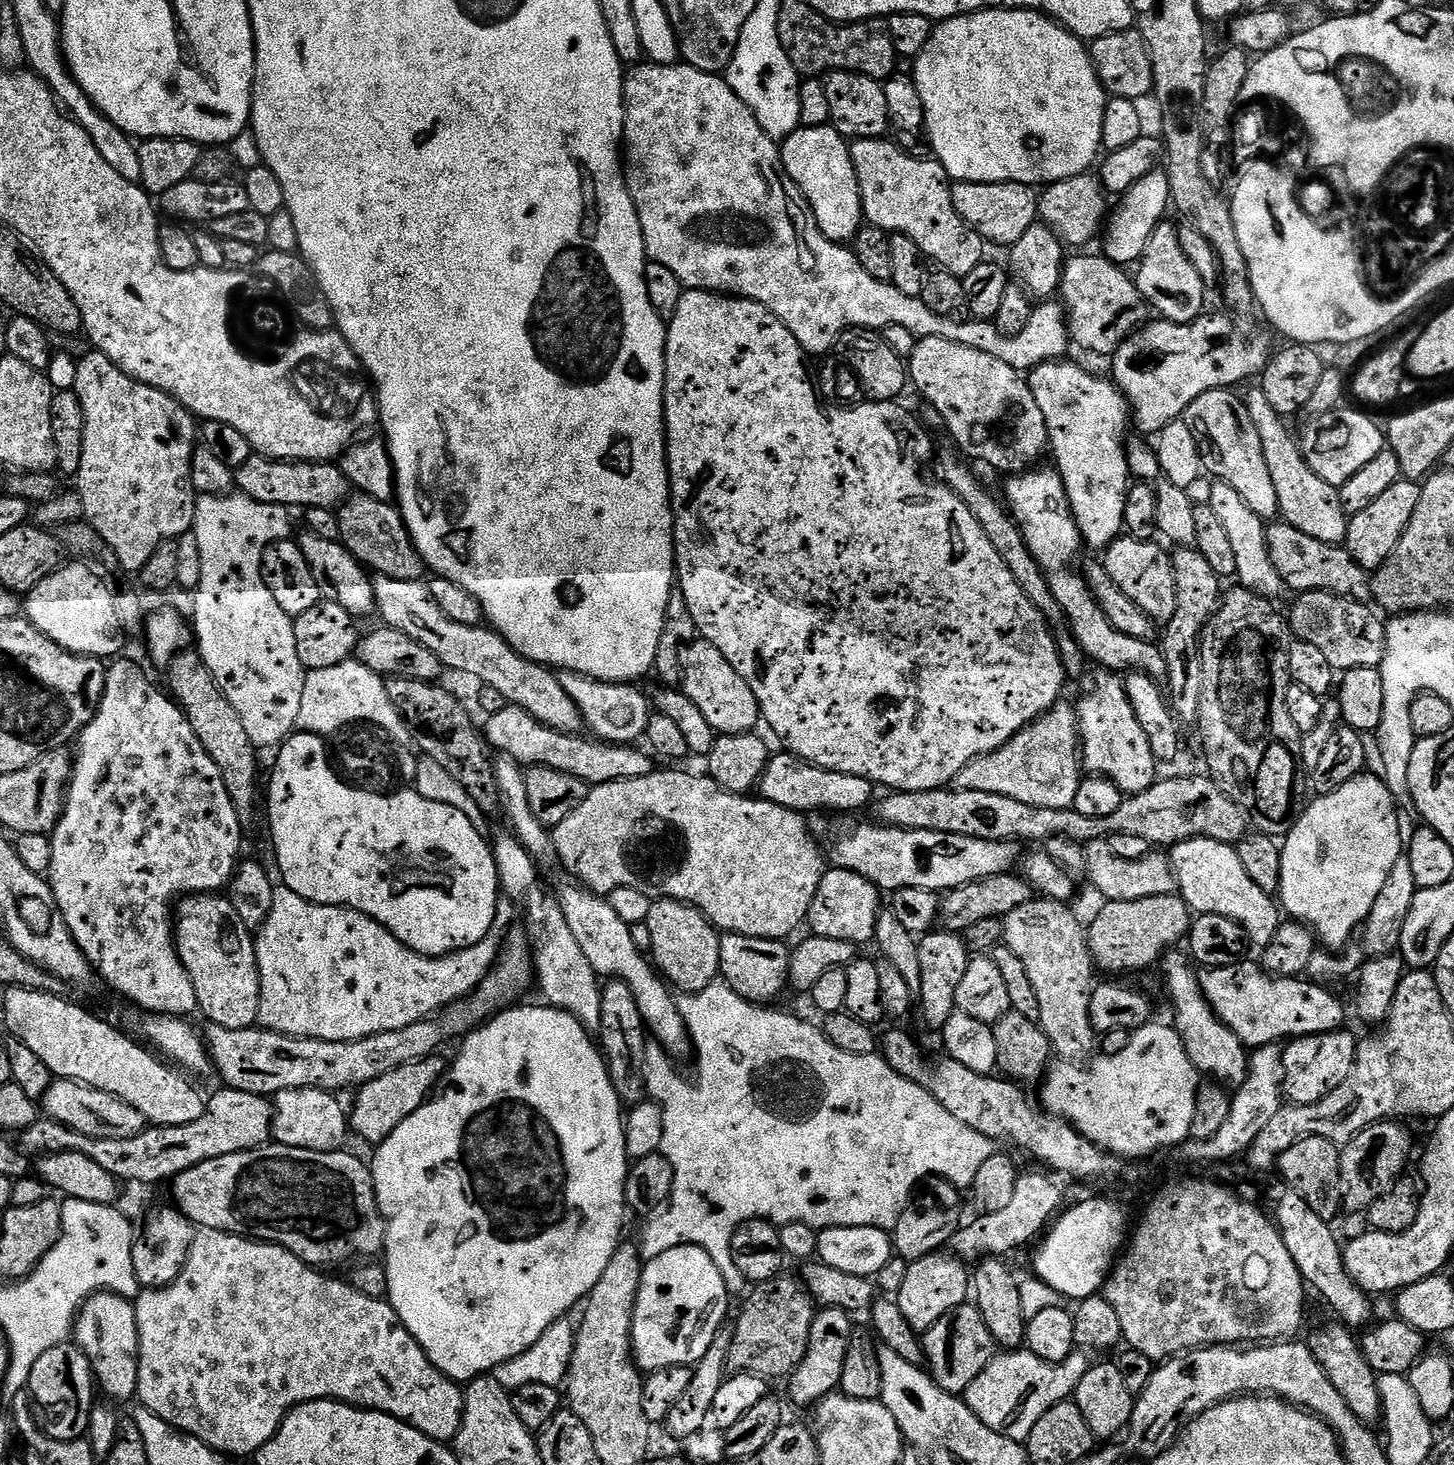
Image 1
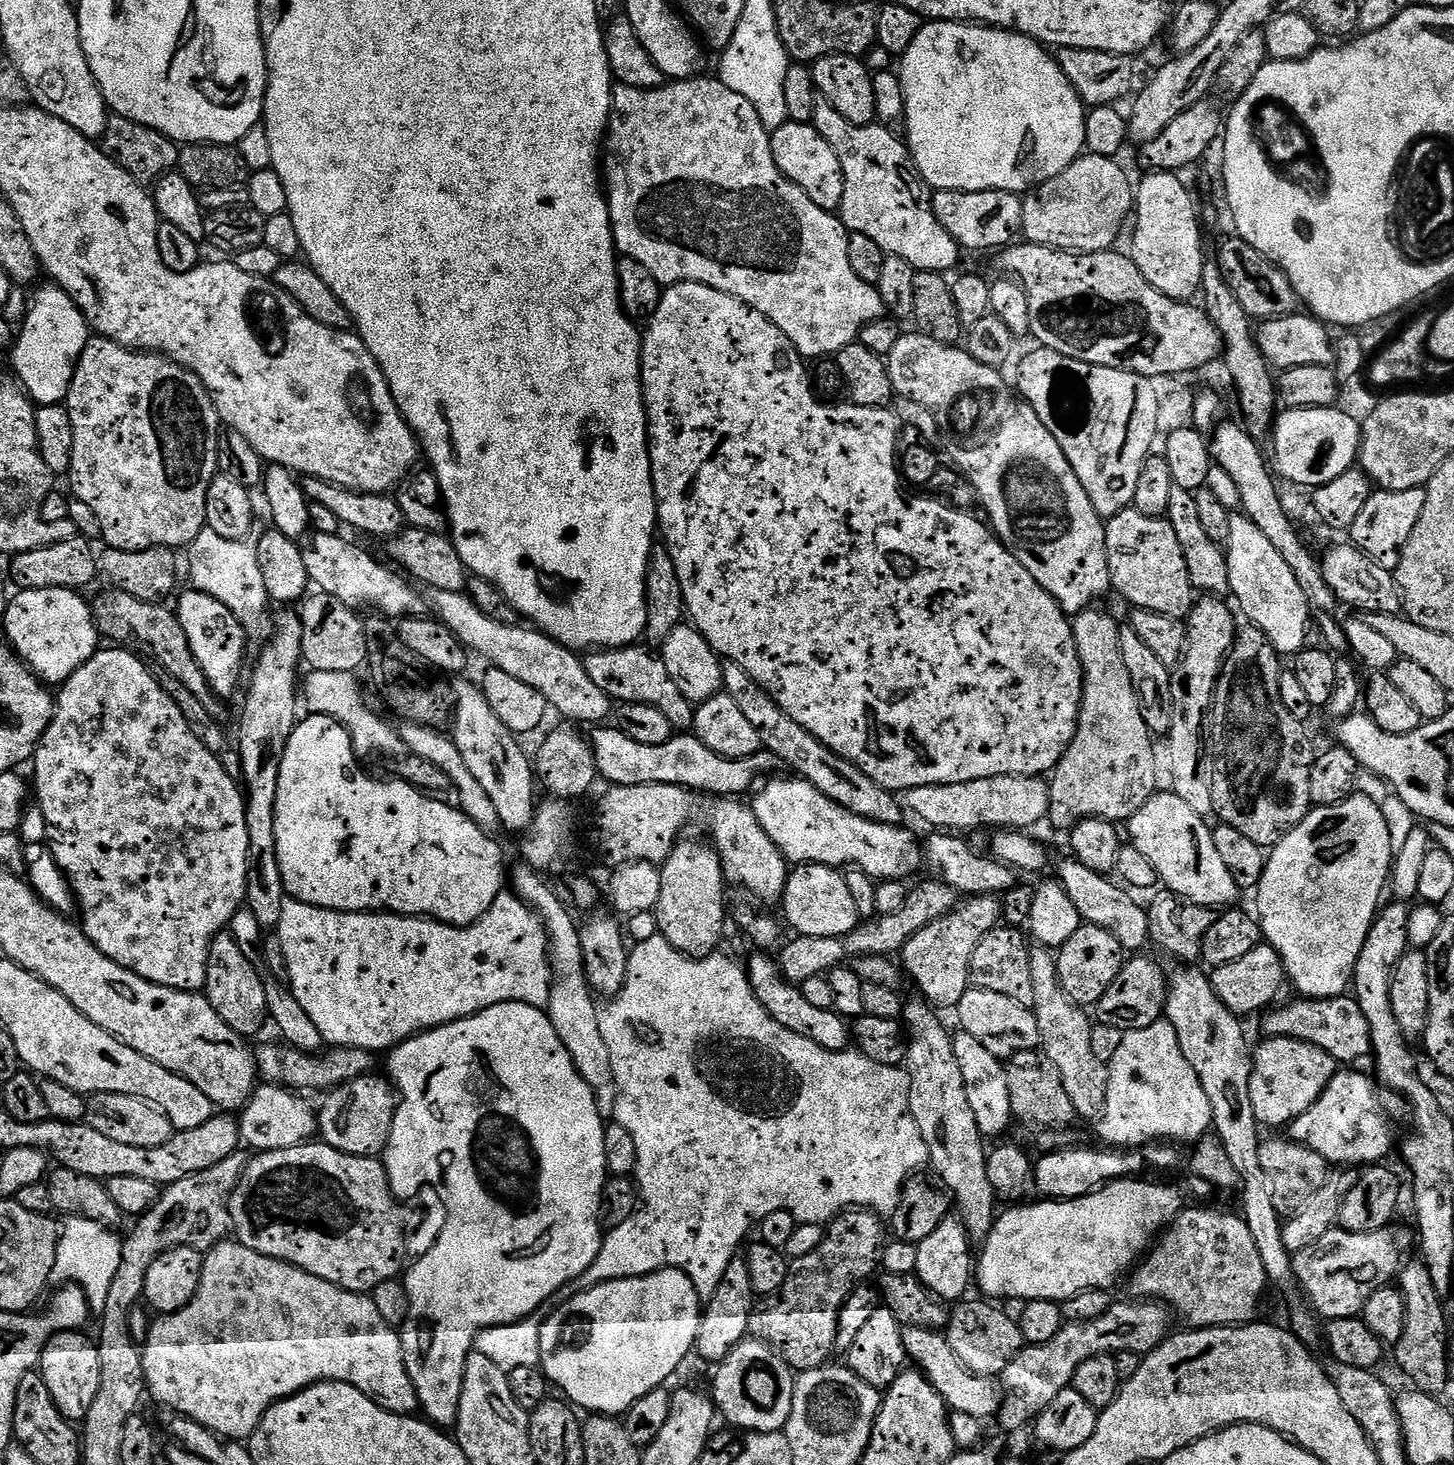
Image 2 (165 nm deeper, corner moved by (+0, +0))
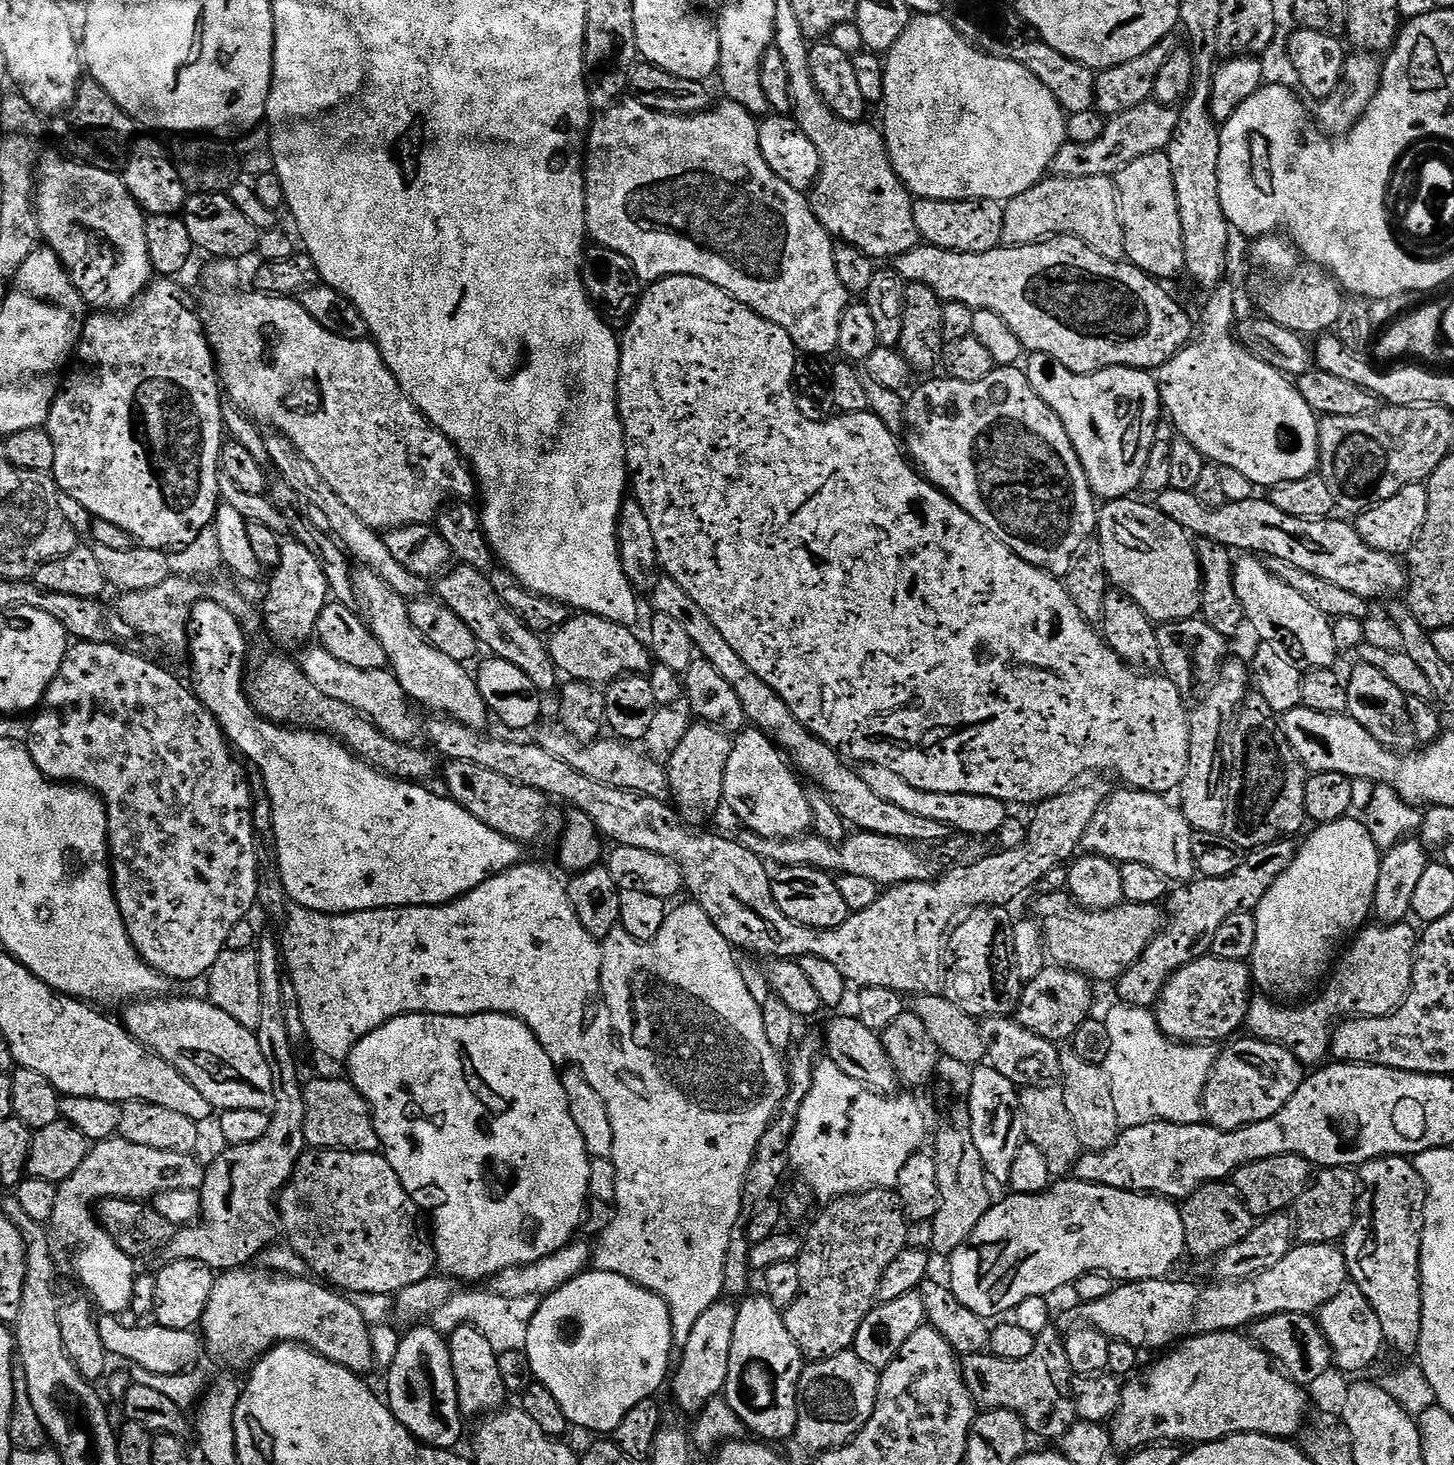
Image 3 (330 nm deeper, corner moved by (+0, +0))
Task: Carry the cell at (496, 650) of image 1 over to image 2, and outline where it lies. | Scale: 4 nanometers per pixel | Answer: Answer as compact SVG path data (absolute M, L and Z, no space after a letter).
M316 532L303 545L306 574L319 591L338 598L338 602L342 602L347 608L372 608L368 610L385 618L425 615L425 597L419 596L415 592L417 589L407 579L404 581L395 576L398 575L395 571L392 573L384 565L379 564L366 549L344 539L343 535Z

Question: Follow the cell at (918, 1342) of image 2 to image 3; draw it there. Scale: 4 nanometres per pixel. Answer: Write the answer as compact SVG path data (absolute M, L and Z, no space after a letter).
M1049 1326L1041 1336L1036 1337L1034 1350L1027 1358L998 1358L983 1351L973 1356L963 1357L960 1373L964 1379L966 1390L970 1390L972 1401L977 1406L984 1410L1001 1408L1018 1414L1018 1418L1022 1418L1022 1422L1033 1437L1041 1436L1044 1440L1058 1442L1078 1421L1074 1386L1072 1385L1074 1373L1070 1366L1070 1358L1066 1358L1064 1336L1059 1327Z

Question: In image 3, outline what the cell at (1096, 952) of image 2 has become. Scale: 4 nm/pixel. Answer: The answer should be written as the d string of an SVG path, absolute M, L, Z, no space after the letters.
M1046 966L1023 985L1020 1007L1014 1019L1026 1030L1053 1042L1071 1041L1075 1032L1089 1019L1093 981L1083 972L1069 972L1059 966Z

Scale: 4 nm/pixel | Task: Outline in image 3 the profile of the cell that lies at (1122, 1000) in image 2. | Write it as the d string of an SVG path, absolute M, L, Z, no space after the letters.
M1285 838L1275 840L1266 846L1249 851L1241 859L1238 870L1226 878L1193 879L1183 886L1171 889L1167 897L1166 919L1160 933L1152 939L1150 946L1115 981L1114 988L1118 995L1119 1003L1129 1004L1135 1008L1152 1008L1160 1000L1164 993L1168 980L1176 972L1182 970L1190 962L1201 960L1203 956L1212 951L1214 934L1221 928L1222 922L1230 918L1230 914L1239 912L1255 913L1256 907L1266 898L1266 892L1286 874L1286 870L1296 858L1298 844L1295 839Z

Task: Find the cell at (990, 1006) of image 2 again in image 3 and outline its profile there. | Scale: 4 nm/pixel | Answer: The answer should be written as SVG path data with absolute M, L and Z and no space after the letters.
M1011 1015L987 1017L980 1024L980 1033L987 1063L994 1070L998 1070L998 1074L1010 1078L1010 1082L1016 1085L1017 1089L1039 1088L1042 1084L1061 1079L1061 1049L1053 1041L1026 1030Z

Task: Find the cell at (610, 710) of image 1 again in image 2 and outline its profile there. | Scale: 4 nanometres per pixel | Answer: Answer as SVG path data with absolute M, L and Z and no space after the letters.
M433 588L427 593L426 600L431 611L433 608L437 612L433 613L440 623L445 624L464 643L465 648L475 655L477 652L478 655L485 656L491 667L505 671L542 694L547 707L553 713L561 712L568 719L565 721L575 722L580 726L596 726L607 721L604 720L607 716L609 719L614 701L602 694L602 690L598 690L598 686L591 681L590 674L586 674L583 659L573 649L558 640L551 640L545 632L535 627L520 628L519 623L503 624L492 616L482 614L464 592L443 592Z

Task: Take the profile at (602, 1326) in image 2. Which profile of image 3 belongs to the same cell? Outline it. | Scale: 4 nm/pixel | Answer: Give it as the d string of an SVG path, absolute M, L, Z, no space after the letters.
M584 1270L541 1299L528 1327L524 1351L530 1358L533 1377L558 1398L569 1425L600 1432L596 1434L612 1434L638 1402L653 1399L663 1384L665 1387L674 1360L672 1348L672 1318L661 1296L622 1278L622 1274Z

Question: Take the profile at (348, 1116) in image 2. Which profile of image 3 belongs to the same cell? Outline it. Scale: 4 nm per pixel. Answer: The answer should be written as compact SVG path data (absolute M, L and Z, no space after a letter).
M347 1079L307 1081L304 1101L304 1138L313 1149L374 1152L381 1147L368 1101Z

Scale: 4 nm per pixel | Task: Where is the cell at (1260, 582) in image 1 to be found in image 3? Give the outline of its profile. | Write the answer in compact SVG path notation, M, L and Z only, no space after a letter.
M1244 554L1235 561L1236 573L1234 574L1234 590L1238 590L1238 602L1242 602L1244 619L1254 631L1260 635L1259 639L1266 644L1273 644L1285 654L1291 654L1296 665L1302 670L1311 670L1313 668L1330 668L1337 662L1338 653L1334 646L1334 634L1328 617L1323 616L1315 606L1310 606L1298 590L1290 590L1270 571L1267 563L1263 559L1257 558L1252 554Z

